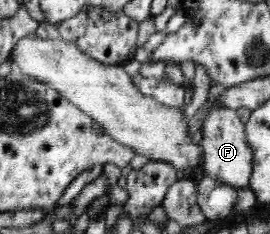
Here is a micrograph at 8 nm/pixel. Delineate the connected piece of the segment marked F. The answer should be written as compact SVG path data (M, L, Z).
M227 107L213 109L204 119L202 133L200 145L202 145L204 155L201 169L205 171L205 175L218 179L237 191L247 188L252 190L252 187L250 187L253 162L252 149L248 145L244 124L237 116L237 112Z

